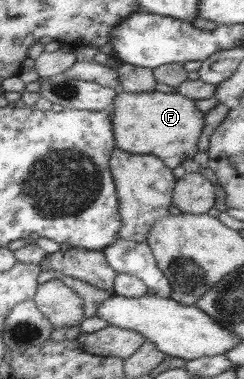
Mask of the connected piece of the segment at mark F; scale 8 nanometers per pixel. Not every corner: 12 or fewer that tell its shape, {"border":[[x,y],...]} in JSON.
{"border":[[118,92],[118,147],[193,161],[204,111],[178,92]]}

